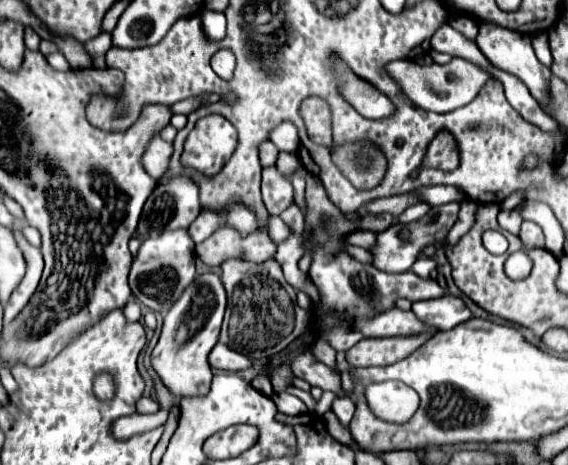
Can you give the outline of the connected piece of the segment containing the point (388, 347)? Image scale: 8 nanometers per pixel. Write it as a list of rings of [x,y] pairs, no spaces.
[[[409,335],[409,337],[381,337],[381,339],[361,339],[355,347],[347,351],[347,363],[353,367],[369,365],[391,365],[399,359],[411,355],[421,347],[429,335]]]

